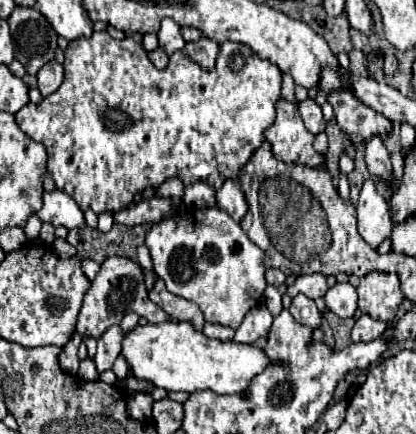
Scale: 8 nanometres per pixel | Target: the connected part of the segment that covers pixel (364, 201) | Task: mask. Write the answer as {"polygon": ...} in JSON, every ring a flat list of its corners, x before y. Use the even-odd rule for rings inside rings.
{"polygon":[[371,179,365,181,355,209,357,209,357,225,359,225,361,239,369,247,377,249,387,237,391,237,393,223,391,223,387,203,377,193,377,187]]}

